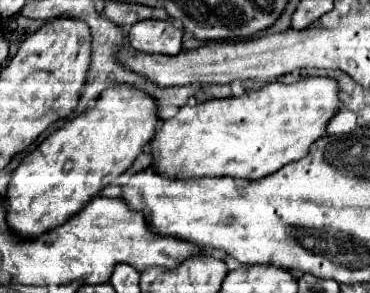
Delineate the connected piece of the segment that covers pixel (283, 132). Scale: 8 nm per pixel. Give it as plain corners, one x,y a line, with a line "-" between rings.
304,77
294,83
274,81
258,91
246,91
242,97
212,99
194,107
180,107
178,115
162,121
152,139
154,167
168,177
202,177
202,175
230,175
244,179
262,179
286,163
304,159
310,145
326,133
328,121
340,109
338,81
332,77

